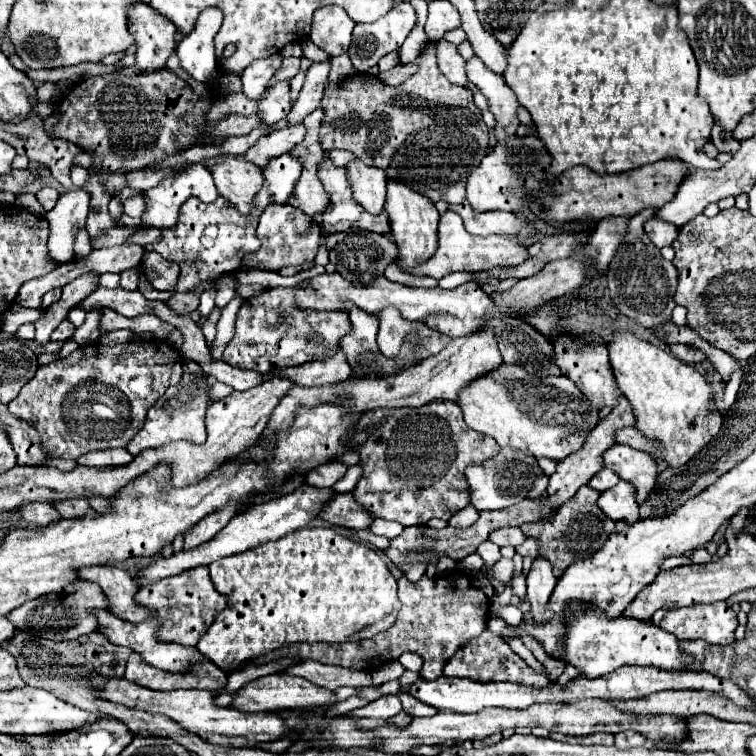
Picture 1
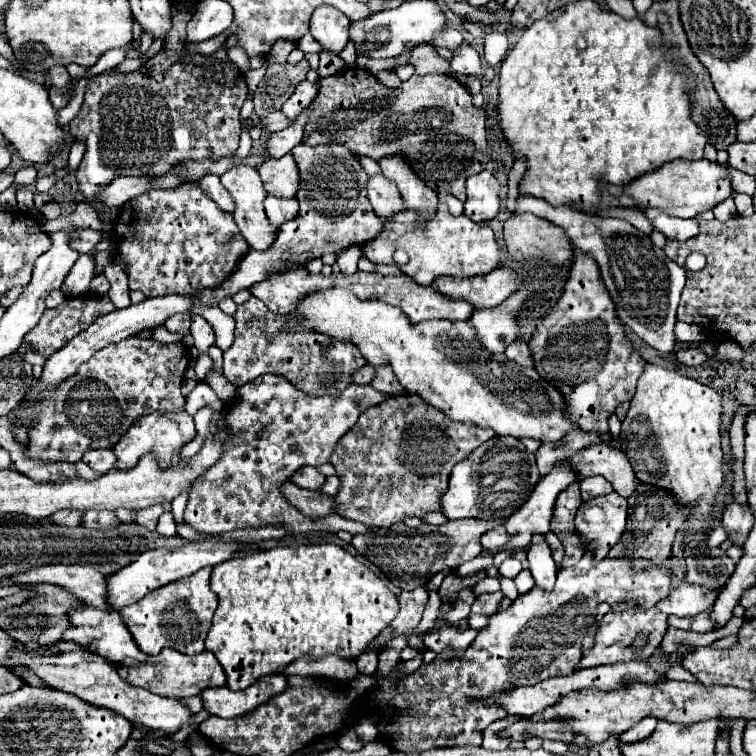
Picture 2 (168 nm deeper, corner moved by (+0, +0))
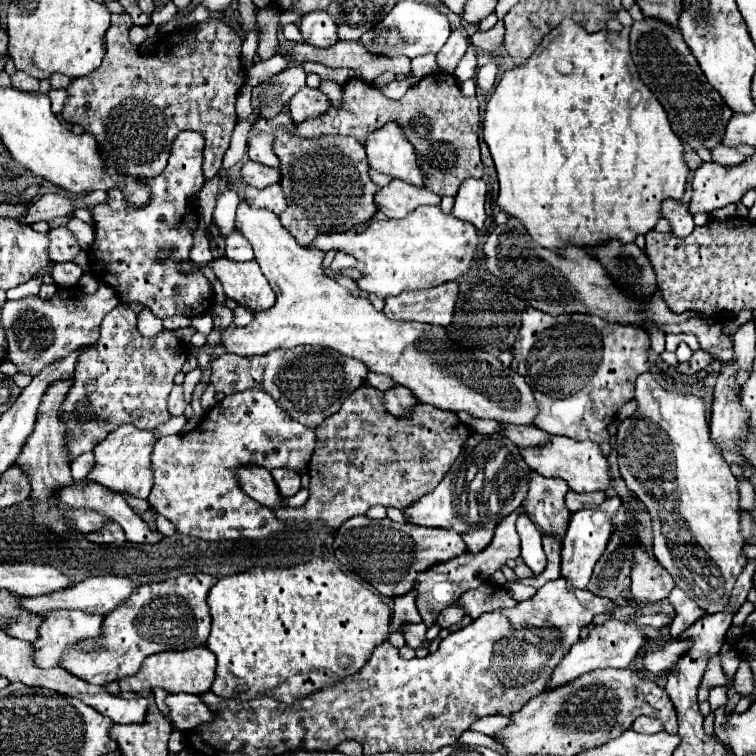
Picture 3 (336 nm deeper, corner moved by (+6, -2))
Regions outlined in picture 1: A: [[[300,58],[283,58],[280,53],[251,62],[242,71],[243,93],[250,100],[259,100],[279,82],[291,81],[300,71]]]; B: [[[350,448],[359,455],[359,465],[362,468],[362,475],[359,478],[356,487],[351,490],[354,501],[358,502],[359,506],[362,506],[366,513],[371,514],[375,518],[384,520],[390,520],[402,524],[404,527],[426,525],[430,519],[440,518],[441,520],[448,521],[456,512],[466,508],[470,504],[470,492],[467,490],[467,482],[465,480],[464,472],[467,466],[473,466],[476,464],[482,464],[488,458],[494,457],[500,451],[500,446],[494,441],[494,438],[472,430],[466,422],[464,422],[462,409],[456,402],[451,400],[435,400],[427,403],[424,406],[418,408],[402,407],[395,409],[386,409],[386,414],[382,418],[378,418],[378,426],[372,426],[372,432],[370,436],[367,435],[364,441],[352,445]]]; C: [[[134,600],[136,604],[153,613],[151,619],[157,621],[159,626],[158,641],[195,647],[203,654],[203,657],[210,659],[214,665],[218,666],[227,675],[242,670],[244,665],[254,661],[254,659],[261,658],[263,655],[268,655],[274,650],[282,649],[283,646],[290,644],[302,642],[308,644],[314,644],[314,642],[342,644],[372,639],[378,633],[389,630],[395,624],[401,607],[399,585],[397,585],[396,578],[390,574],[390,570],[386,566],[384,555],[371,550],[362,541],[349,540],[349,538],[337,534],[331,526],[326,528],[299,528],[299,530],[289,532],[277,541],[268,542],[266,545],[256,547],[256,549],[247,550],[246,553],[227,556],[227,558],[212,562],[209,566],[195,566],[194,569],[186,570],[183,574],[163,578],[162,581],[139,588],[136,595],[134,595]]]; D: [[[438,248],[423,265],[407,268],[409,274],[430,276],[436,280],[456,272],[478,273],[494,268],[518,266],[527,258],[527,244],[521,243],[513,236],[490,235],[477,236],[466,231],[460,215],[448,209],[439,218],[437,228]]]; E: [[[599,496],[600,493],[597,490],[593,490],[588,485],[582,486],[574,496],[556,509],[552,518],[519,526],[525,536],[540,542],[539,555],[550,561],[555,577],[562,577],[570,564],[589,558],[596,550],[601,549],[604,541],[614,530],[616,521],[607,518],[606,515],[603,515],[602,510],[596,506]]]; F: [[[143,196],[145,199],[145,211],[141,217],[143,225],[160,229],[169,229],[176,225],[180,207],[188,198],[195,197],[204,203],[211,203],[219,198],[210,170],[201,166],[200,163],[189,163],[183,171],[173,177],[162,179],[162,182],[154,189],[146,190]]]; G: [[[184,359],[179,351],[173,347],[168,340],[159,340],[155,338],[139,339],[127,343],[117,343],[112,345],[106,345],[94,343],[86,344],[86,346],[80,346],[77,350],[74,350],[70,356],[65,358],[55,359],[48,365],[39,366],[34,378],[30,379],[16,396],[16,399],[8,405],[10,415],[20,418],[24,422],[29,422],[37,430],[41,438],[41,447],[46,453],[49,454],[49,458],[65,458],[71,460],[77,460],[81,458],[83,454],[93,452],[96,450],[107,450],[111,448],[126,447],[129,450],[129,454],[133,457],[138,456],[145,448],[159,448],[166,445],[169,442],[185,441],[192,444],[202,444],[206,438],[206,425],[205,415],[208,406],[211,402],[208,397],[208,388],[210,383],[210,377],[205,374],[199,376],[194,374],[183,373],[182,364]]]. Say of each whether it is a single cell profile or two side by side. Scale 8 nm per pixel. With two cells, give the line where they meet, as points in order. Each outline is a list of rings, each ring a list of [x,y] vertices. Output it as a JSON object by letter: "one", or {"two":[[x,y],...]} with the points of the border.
{"A":{"two":[[283,58],[279,67],[267,81],[265,85],[267,89]]},"B":"one","C":{"two":[[209,566],[208,573],[213,586],[226,597],[226,603],[195,646]]},"D":"one","E":"one","F":"one","G":{"two":[[183,373],[180,379],[170,385],[151,406],[141,428],[126,446]]}}

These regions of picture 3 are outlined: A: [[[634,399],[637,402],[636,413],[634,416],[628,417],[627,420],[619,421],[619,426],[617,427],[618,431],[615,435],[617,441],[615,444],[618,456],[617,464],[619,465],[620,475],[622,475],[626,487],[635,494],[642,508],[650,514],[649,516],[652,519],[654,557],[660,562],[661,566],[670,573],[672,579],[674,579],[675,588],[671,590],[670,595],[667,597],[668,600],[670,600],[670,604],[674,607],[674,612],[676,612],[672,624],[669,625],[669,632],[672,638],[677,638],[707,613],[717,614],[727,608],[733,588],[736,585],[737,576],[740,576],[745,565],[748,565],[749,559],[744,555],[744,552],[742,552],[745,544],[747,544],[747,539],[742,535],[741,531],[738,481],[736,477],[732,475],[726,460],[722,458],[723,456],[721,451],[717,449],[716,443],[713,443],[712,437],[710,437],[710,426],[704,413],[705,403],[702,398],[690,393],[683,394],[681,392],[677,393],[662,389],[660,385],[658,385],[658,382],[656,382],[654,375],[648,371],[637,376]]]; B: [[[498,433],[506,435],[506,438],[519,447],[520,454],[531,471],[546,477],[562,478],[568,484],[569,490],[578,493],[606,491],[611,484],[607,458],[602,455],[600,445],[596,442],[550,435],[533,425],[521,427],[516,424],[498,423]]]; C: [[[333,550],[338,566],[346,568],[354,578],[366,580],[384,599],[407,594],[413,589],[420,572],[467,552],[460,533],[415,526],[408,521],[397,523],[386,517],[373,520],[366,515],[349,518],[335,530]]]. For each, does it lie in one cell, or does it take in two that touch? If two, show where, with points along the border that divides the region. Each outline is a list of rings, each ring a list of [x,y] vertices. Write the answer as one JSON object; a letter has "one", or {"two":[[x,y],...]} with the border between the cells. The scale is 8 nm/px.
{"A":{"two":[[675,586],[677,585],[707,612]]},"B":{"two":[[550,435],[540,446],[519,447]]},"C":"one"}

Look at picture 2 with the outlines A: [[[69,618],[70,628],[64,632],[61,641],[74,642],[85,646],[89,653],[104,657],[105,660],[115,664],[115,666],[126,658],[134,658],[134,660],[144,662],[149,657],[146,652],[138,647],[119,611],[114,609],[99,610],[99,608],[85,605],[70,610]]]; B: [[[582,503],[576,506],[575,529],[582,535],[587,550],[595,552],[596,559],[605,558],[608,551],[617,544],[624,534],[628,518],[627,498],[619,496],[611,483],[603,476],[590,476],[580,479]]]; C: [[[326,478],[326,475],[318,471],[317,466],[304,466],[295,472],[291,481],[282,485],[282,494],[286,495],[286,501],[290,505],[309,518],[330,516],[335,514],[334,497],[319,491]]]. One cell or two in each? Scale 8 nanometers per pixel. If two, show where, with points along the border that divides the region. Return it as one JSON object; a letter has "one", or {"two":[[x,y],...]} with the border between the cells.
{"A":"one","B":{"two":[[613,491],[597,496],[582,501]]},"C":{"two":[[291,481],[300,487],[318,491]]}}

